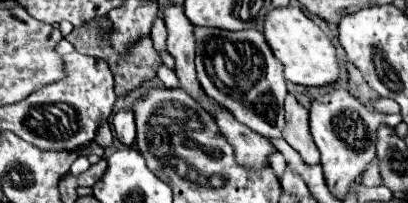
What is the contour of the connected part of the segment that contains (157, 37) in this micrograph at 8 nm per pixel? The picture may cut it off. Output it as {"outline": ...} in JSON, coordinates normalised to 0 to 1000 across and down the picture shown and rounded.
{"outline":[[[382,94],[377,103],[377,133],[373,133],[373,202],[377,202],[377,241],[387,251],[387,261],[397,261],[397,251],[407,251],[407,123],[402,123],[402,103],[397,94]]]}

